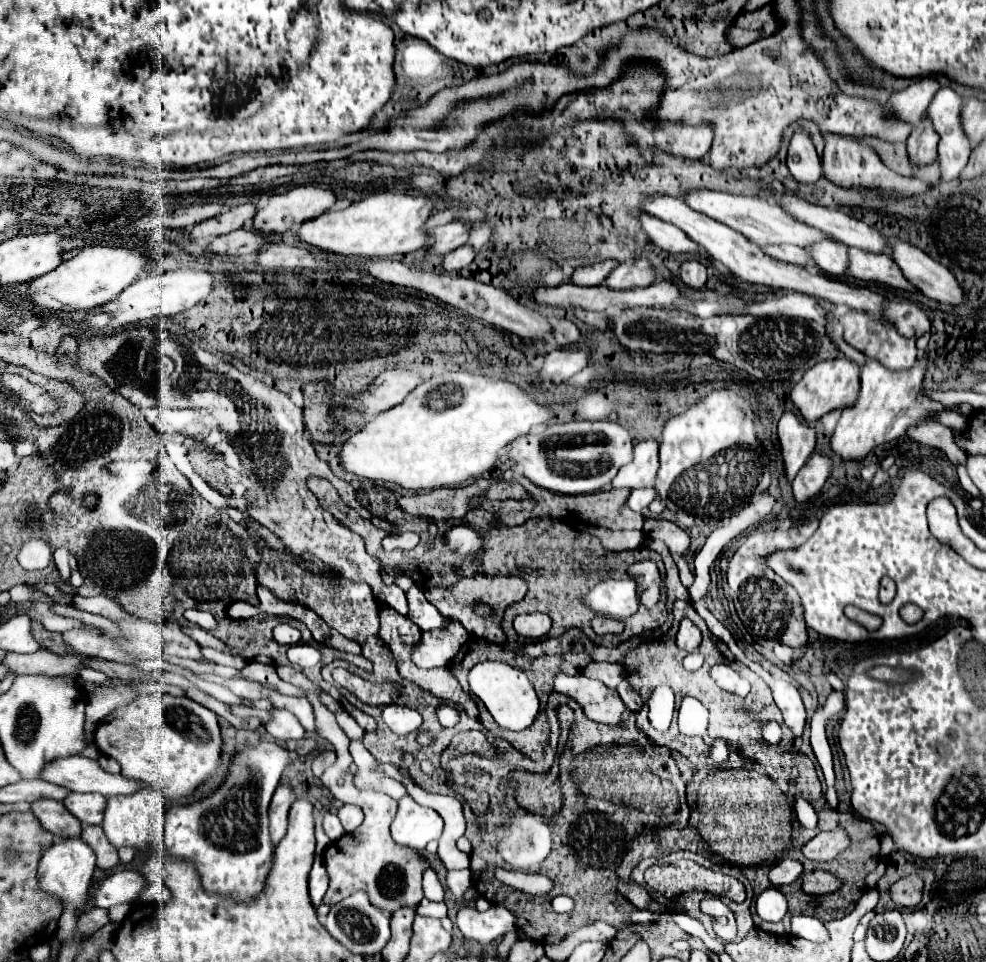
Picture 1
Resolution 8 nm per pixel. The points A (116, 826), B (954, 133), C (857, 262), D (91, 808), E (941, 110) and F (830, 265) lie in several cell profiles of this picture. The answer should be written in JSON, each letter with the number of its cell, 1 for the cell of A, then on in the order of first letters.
{"A":1,"B":2,"C":3,"D":4,"E":2,"F":5}

